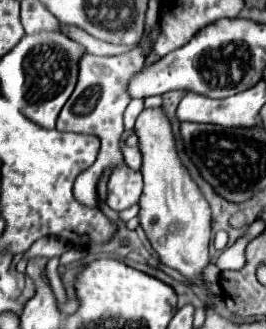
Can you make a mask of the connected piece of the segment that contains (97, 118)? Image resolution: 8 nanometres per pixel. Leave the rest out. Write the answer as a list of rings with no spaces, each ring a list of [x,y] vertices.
[[[159,23],[153,25],[153,29],[149,31],[149,47],[143,47],[141,43],[135,45],[131,51],[115,55],[115,57],[97,57],[91,53],[83,53],[83,57],[79,59],[79,79],[75,85],[75,91],[71,93],[69,101],[65,103],[65,107],[59,113],[57,119],[57,131],[73,131],[73,133],[91,133],[97,135],[101,139],[101,151],[99,151],[99,159],[85,169],[73,185],[73,195],[81,205],[87,207],[101,207],[101,199],[99,199],[99,179],[103,175],[105,169],[115,169],[119,165],[123,165],[123,151],[121,151],[121,137],[125,133],[123,127],[123,111],[129,105],[129,97],[127,97],[127,81],[131,81],[131,77],[135,77],[135,73],[139,73],[139,69],[145,67],[145,59],[153,53],[153,43],[159,35]]]

